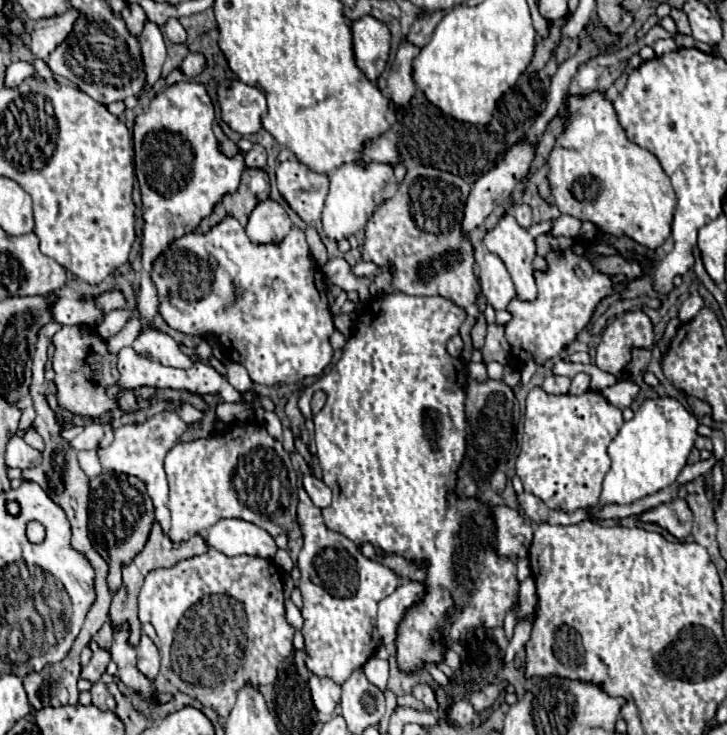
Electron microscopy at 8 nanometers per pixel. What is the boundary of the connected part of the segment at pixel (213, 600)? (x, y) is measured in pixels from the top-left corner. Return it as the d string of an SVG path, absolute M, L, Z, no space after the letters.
M209 549L203 555L179 561L175 567L153 569L139 593L139 619L149 621L161 639L161 673L169 683L215 709L221 719L233 709L241 685L247 681L253 685L273 683L281 661L293 653L293 629L285 621L281 571L273 561L261 557L227 557Z

